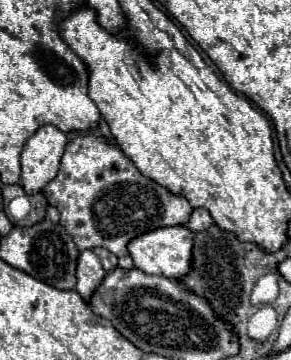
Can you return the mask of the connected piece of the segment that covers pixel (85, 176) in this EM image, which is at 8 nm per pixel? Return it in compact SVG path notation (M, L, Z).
M82 134L68 142L58 176L44 188L44 196L60 212L60 224L68 228L80 250L102 246L116 256L128 254L126 244L132 236L152 228L186 224L192 214L188 200L144 178L120 148L92 134Z

